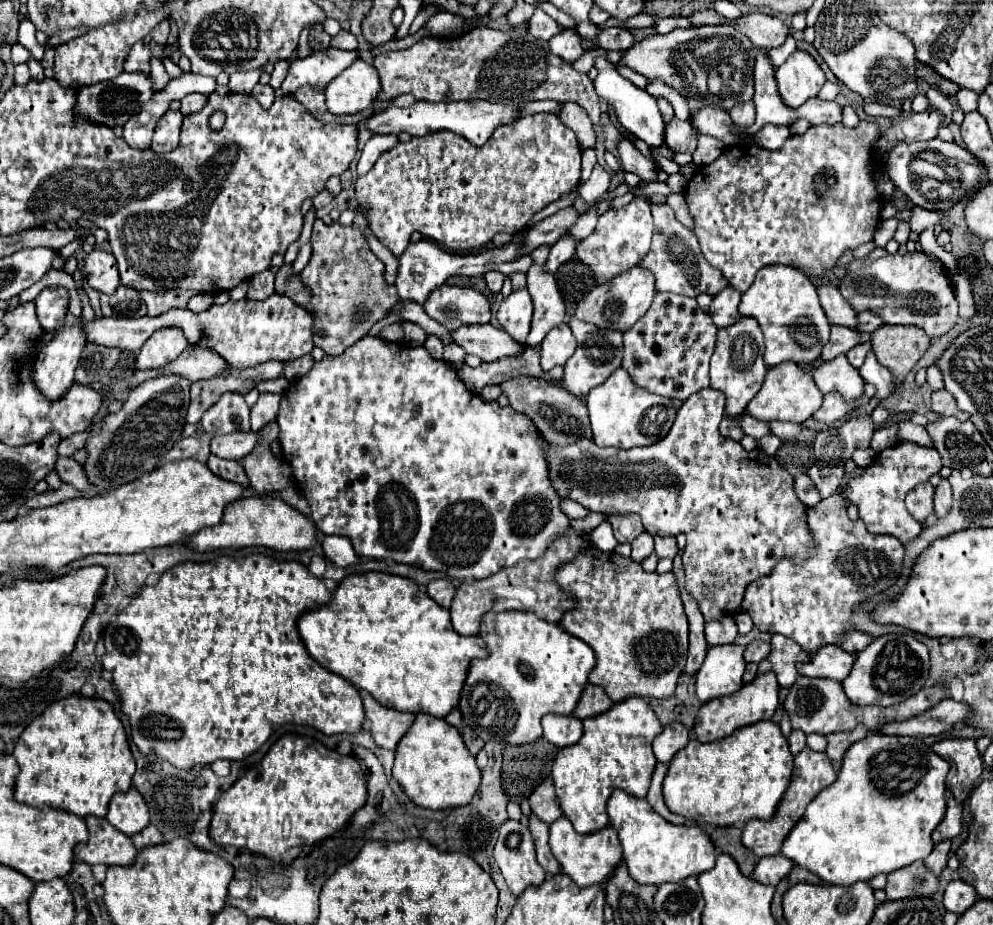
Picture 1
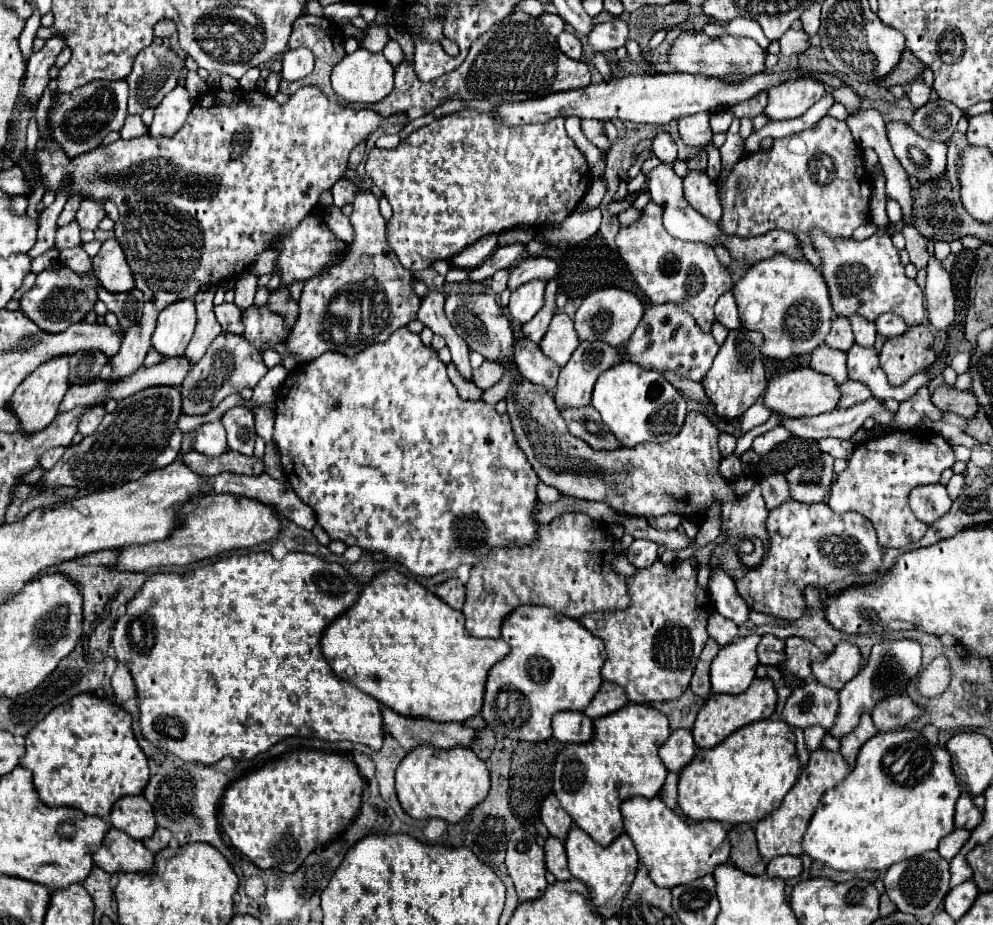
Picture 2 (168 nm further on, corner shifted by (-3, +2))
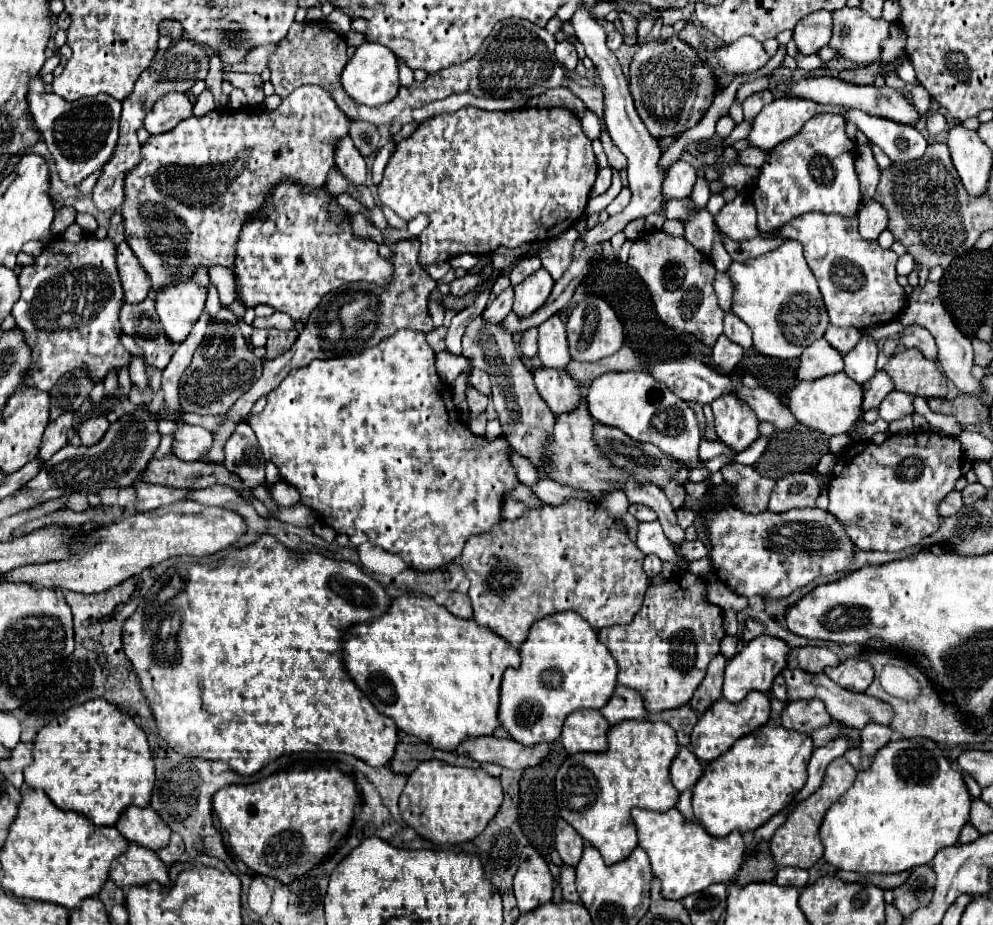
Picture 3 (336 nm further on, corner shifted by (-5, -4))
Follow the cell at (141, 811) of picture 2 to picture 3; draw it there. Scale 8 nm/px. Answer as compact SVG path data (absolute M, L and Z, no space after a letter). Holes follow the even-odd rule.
M129 807L115 825L131 843L159 851L169 845L171 829L151 807Z

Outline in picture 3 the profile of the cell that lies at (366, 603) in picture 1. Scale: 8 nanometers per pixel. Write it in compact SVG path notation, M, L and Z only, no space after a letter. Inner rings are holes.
M401 595L397 599L393 599L387 615L367 621L367 623L359 623L355 627L351 627L347 631L347 635L343 637L343 655L345 655L345 667L349 671L349 675L353 677L353 681L359 685L359 689L369 697L369 701L387 717L391 717L395 721L395 725L409 735L419 737L421 741L429 743L435 749L441 751L455 751L459 743L467 741L467 739L475 739L475 737L483 737L483 735L493 735L495 729L501 725L499 723L499 689L501 689L501 679L507 667L519 667L521 657L519 657L519 649L513 647L511 643L507 643L505 639L501 639L497 633L489 631L489 627L481 627L477 625L473 619L465 621L459 619L455 615L451 615L443 605L437 605L431 597L413 597L413 595Z

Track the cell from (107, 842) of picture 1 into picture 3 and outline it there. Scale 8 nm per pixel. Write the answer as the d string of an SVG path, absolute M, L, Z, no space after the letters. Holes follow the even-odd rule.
M129 843L129 849L115 859L109 877L121 889L147 885L151 881L157 881L159 885L169 885L167 865L159 859L159 855L135 843Z

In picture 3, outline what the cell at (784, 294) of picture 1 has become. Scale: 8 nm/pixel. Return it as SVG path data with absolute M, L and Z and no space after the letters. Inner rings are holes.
M789 239L765 255L731 263L727 275L733 283L733 313L753 329L753 347L761 355L795 359L803 353L803 347L823 337L829 319L799 241Z

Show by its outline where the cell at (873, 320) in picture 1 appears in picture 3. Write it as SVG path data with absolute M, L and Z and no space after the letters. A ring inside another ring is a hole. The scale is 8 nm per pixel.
M907 325L903 329L901 335L901 343L905 347L915 347L919 349L927 359L937 361L937 347L935 347L935 339L931 337L931 333L919 325Z

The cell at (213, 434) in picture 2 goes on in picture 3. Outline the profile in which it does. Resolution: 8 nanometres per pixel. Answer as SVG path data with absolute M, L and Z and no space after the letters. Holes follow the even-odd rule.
M181 425L173 431L173 447L171 455L183 459L183 461L197 461L207 453L207 447L211 447L213 435L211 431L195 425Z

